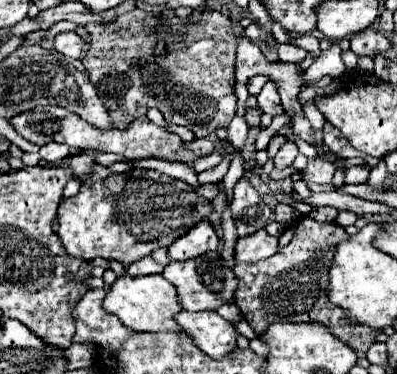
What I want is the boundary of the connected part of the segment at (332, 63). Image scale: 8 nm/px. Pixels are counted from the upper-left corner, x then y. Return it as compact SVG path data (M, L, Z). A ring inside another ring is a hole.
M333 43L331 49L323 51L321 57L317 57L317 59L313 61L313 65L303 73L303 87L301 87L301 91L303 91L305 87L313 85L315 81L319 81L319 79L325 77L325 75L337 79L343 71L345 71L345 65L343 65L343 61L341 61L339 43Z

